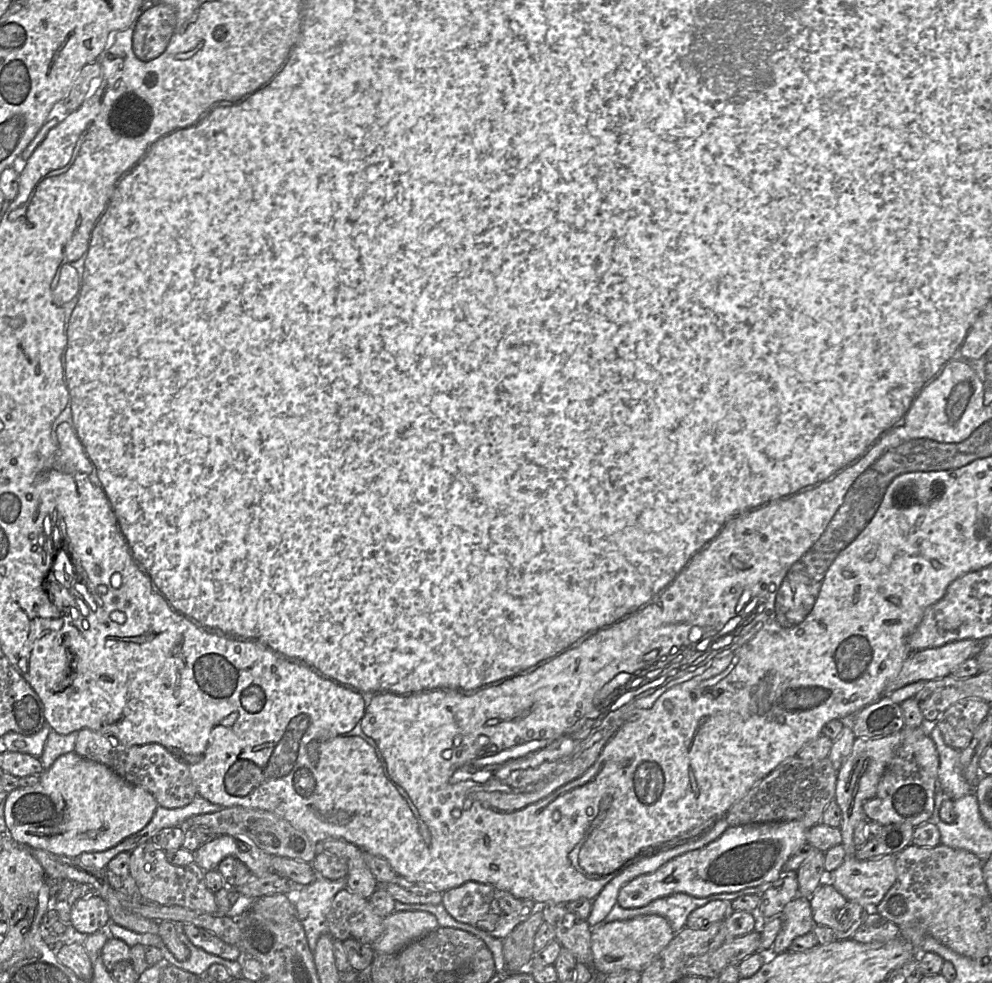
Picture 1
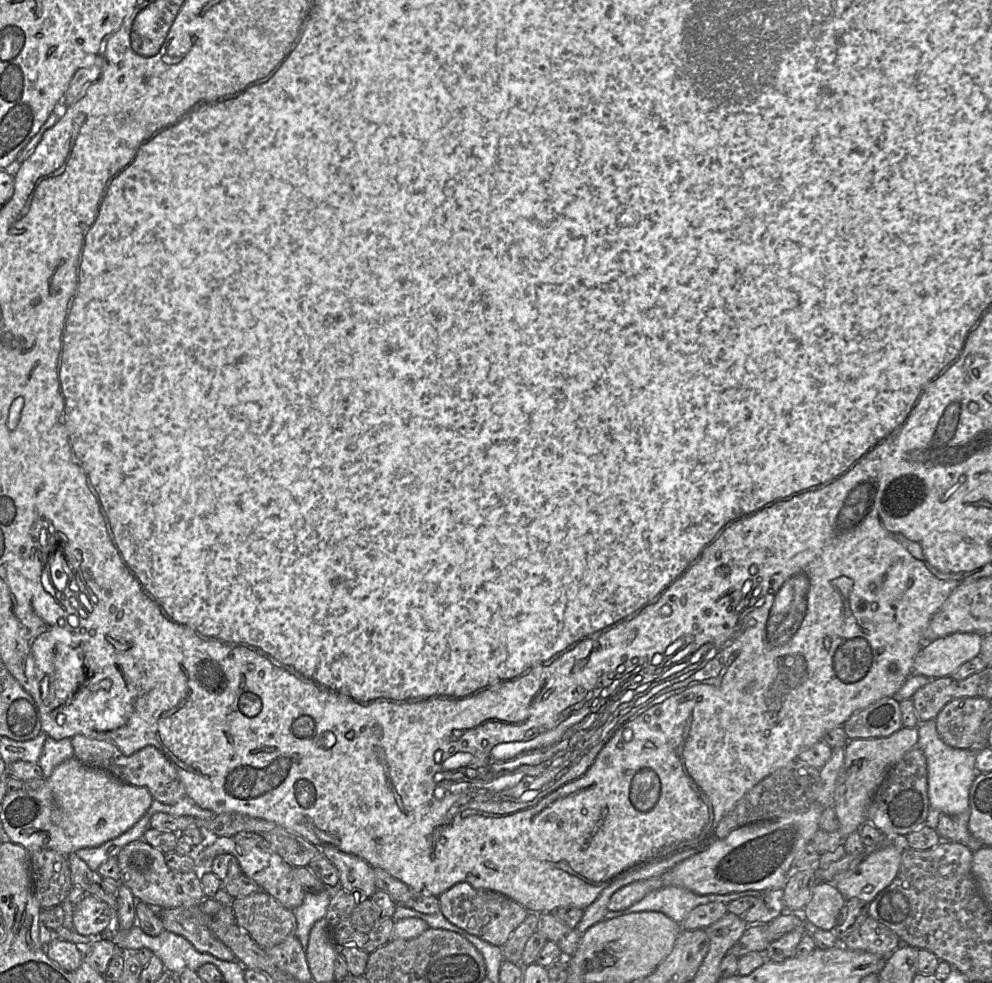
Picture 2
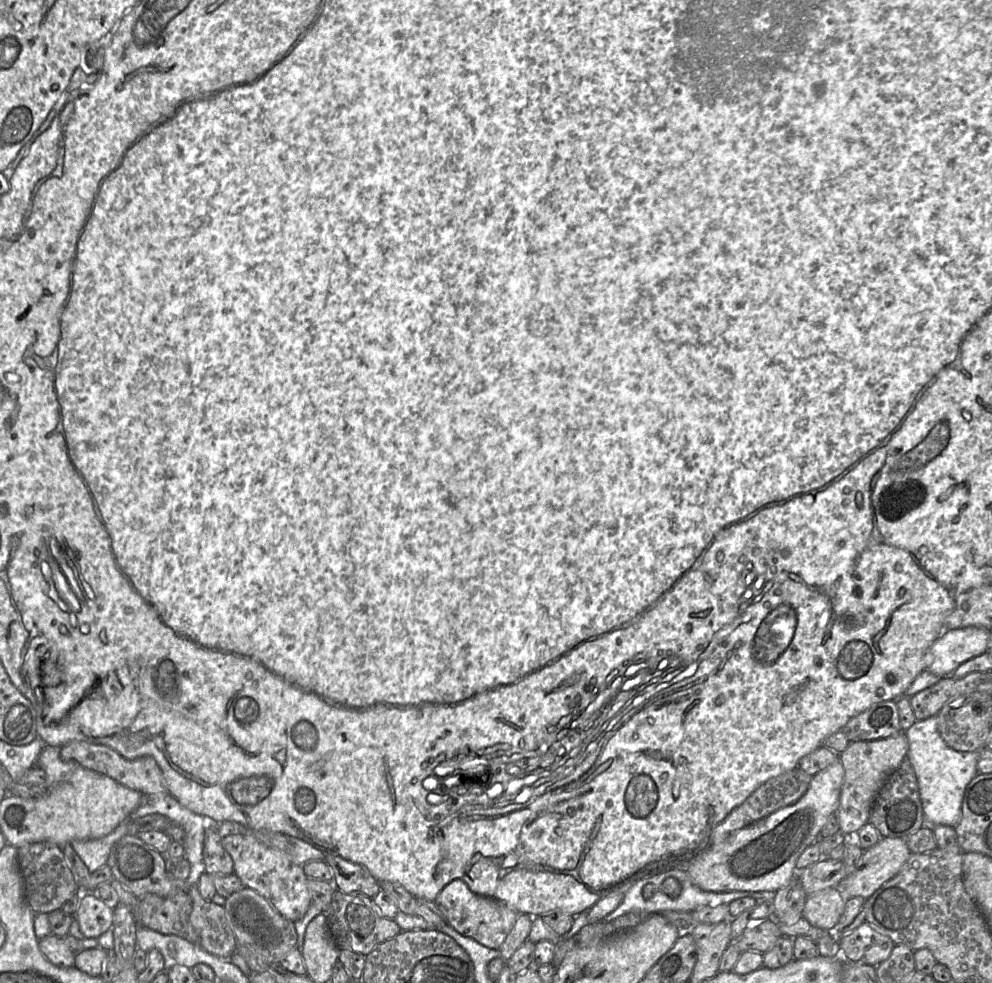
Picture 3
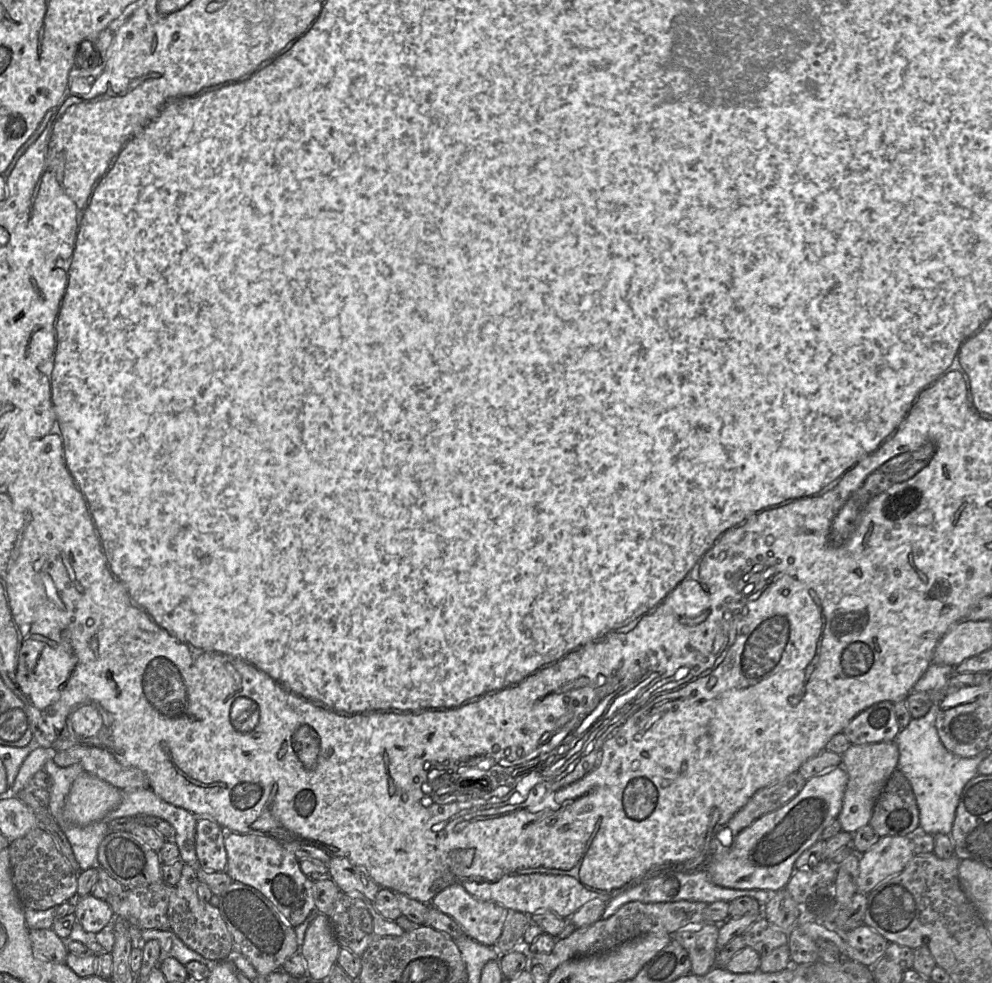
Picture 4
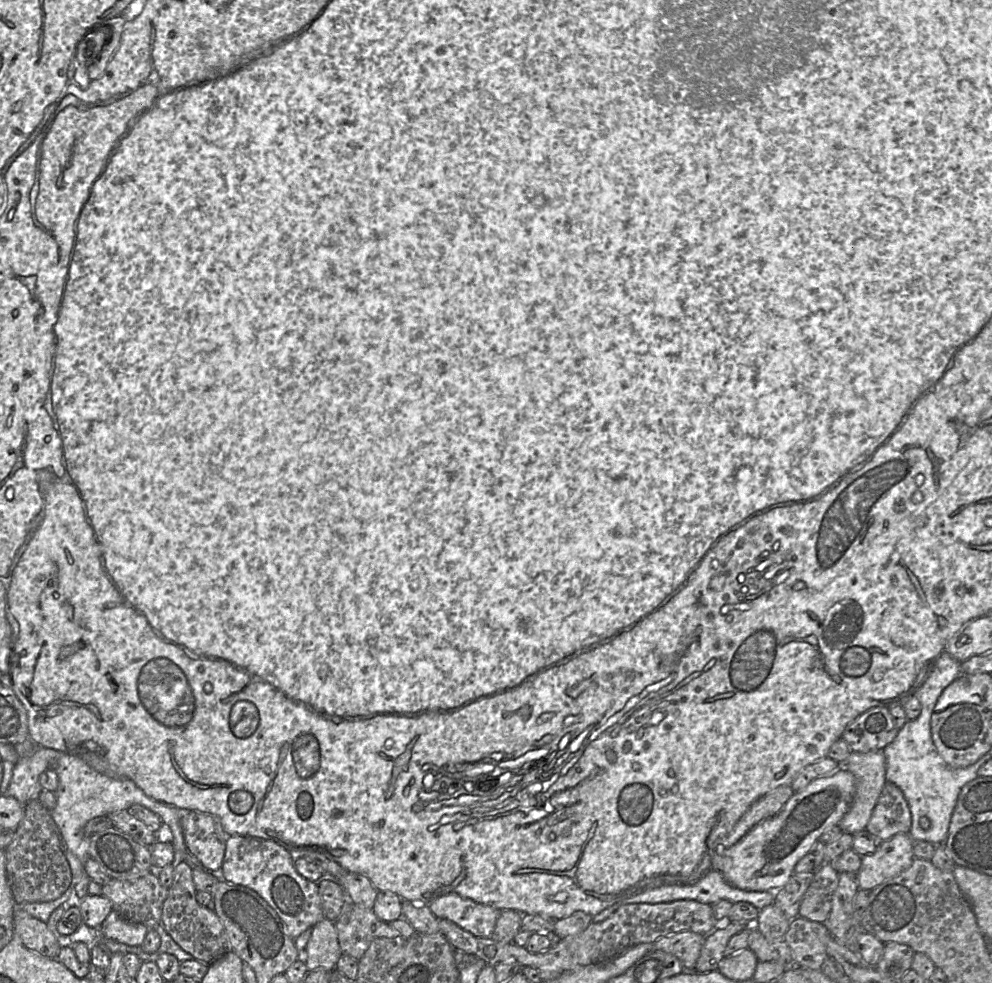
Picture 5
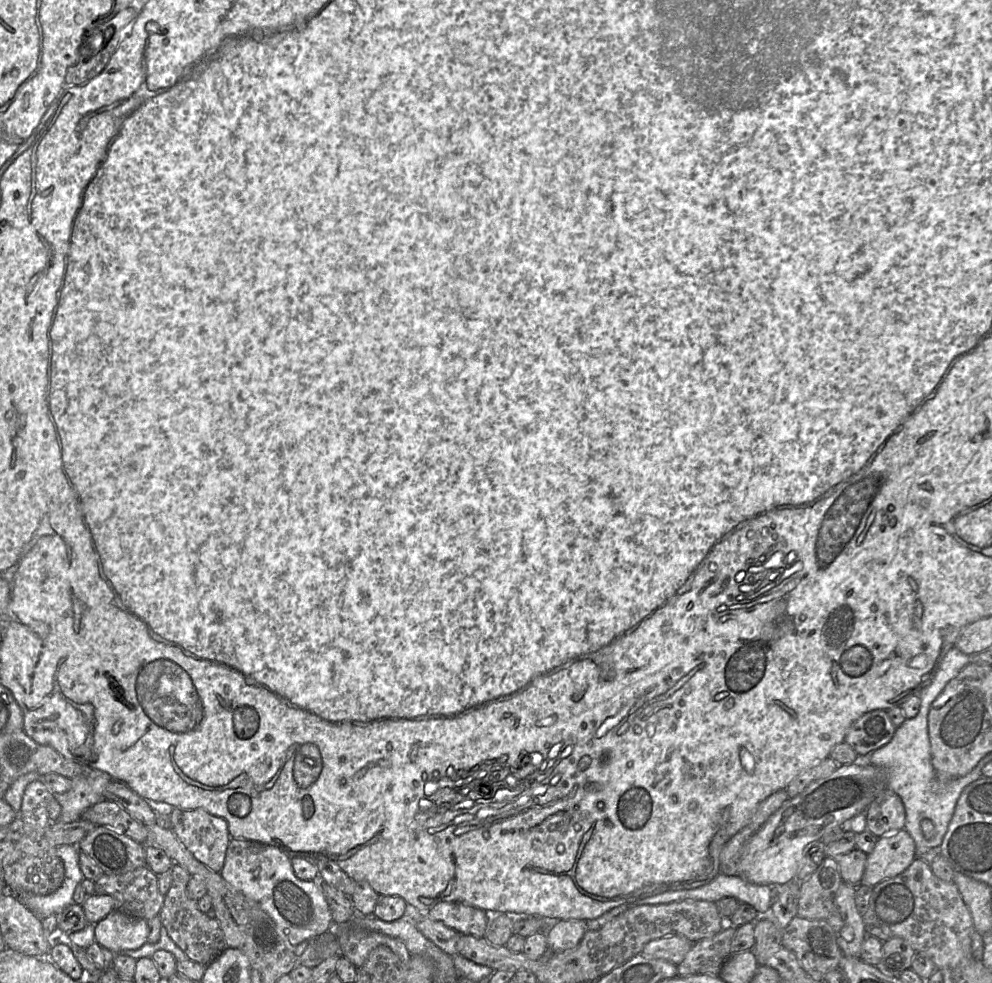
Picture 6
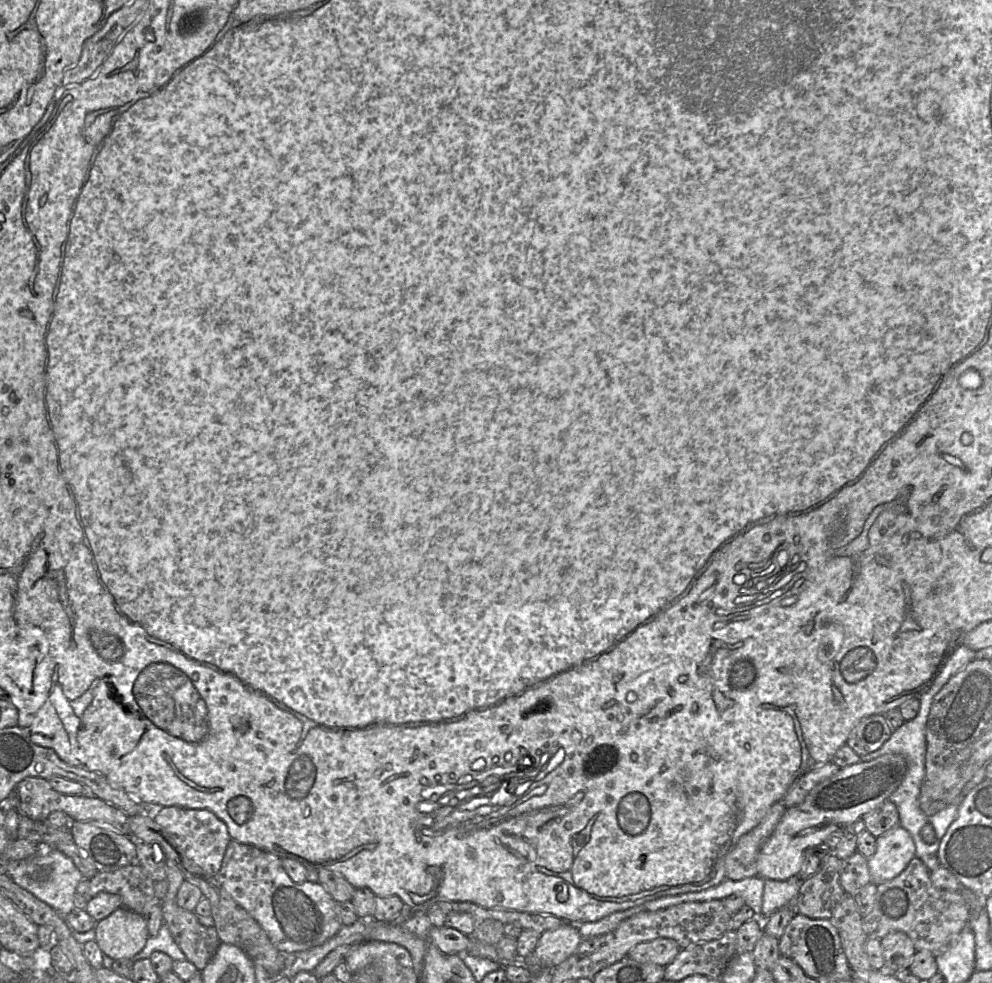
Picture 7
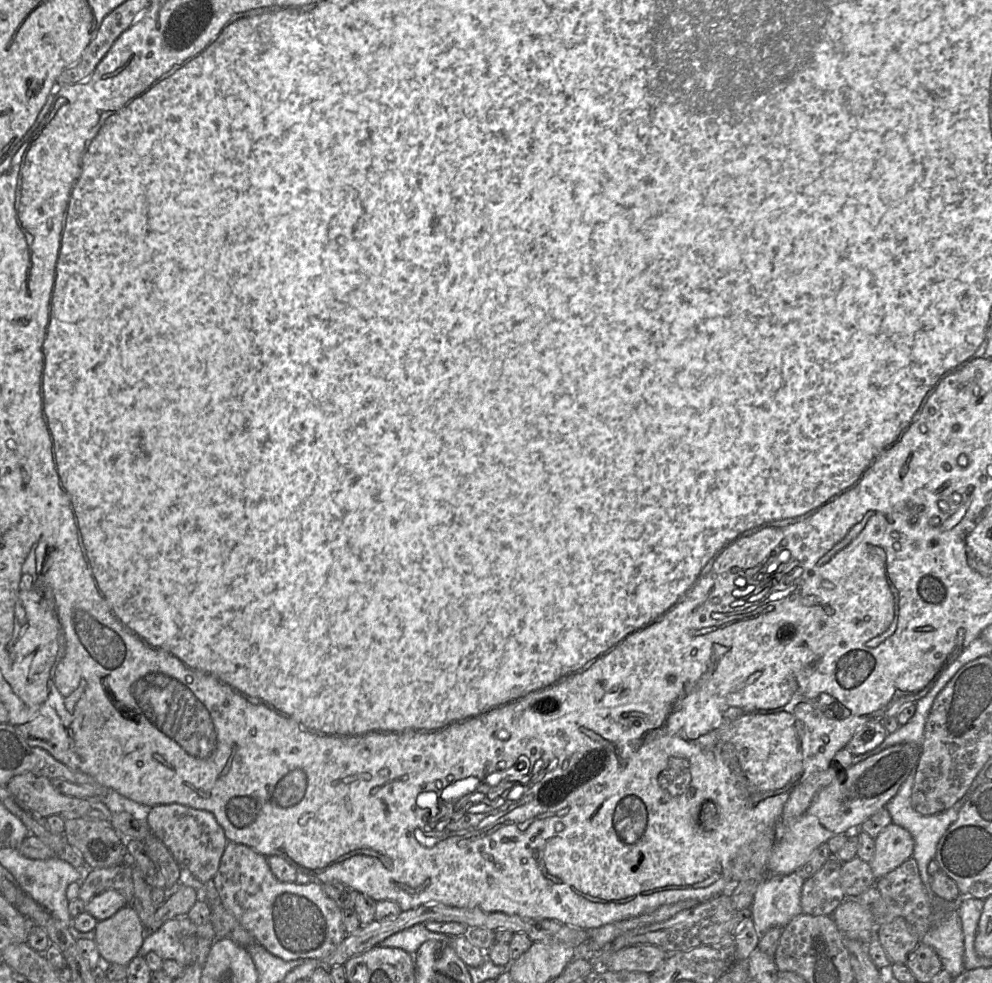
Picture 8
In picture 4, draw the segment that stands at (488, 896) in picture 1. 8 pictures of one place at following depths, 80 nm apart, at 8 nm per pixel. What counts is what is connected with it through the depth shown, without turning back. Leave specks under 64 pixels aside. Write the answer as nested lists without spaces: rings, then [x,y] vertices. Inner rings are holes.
[[[460,884],[439,892],[429,905],[455,920],[466,936],[486,946],[496,945],[506,918],[514,912],[497,903],[476,899]]]

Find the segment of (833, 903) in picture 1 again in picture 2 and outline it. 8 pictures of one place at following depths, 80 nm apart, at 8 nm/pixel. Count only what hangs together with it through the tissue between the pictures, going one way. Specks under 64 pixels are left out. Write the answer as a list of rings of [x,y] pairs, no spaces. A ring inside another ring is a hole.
[[[817,883],[801,914],[810,925],[830,931],[835,926],[840,910],[845,903],[845,897],[833,884]]]

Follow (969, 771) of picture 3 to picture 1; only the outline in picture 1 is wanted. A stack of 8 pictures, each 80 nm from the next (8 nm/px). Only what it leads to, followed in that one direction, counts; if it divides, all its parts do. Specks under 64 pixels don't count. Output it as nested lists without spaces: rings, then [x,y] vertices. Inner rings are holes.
[[[936,724],[928,727],[928,734],[934,741],[939,755],[938,790],[954,801],[974,793],[973,785],[965,780],[961,772],[961,751],[945,743]]]

